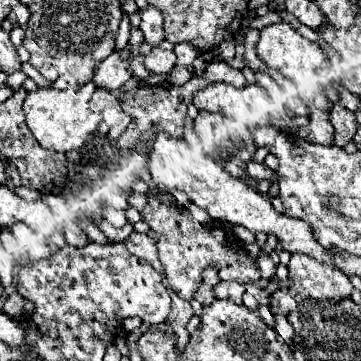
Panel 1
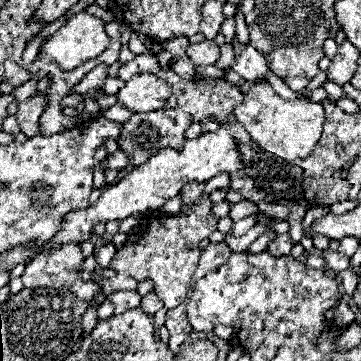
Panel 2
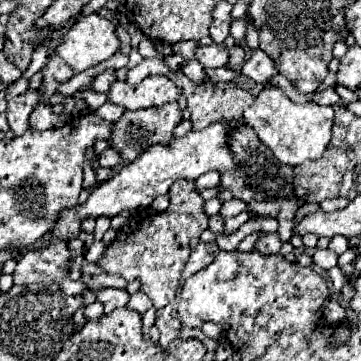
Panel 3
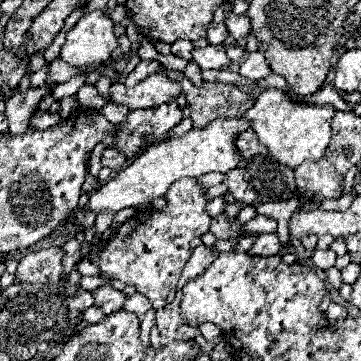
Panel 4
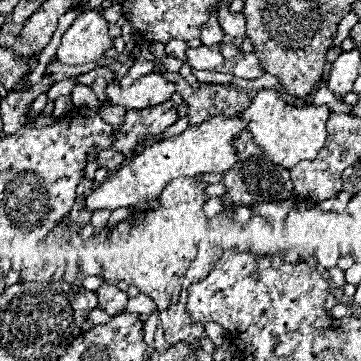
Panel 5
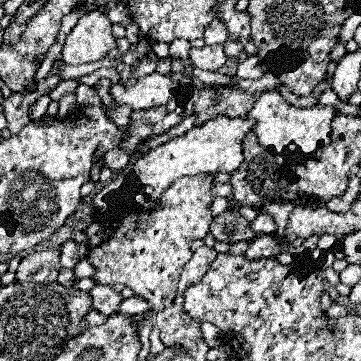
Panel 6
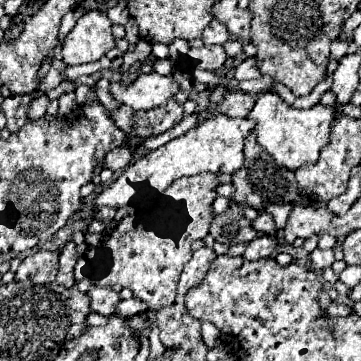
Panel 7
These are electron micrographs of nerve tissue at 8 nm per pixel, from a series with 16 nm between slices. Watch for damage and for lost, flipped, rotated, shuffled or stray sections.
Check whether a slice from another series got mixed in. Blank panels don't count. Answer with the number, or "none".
none

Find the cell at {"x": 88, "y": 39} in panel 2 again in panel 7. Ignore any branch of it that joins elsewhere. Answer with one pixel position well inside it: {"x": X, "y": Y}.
{"x": 93, "y": 35}

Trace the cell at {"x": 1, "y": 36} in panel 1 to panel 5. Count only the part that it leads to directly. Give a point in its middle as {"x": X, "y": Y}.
{"x": 343, "y": 72}

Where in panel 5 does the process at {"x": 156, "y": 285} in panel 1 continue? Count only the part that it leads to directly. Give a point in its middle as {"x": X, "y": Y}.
{"x": 275, "y": 313}

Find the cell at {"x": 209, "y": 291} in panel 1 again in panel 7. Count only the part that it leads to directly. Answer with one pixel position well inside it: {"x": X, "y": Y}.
{"x": 131, "y": 307}

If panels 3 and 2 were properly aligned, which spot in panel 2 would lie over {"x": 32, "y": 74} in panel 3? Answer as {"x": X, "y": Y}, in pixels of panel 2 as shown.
{"x": 42, "y": 76}

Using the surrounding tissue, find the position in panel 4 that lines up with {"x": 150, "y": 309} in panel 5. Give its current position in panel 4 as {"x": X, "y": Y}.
{"x": 145, "y": 309}

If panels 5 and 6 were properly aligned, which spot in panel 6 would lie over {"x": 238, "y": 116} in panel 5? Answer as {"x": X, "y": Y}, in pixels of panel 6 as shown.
{"x": 243, "y": 116}

